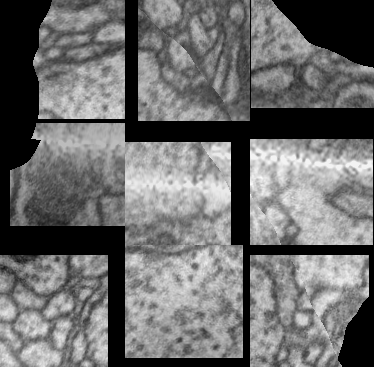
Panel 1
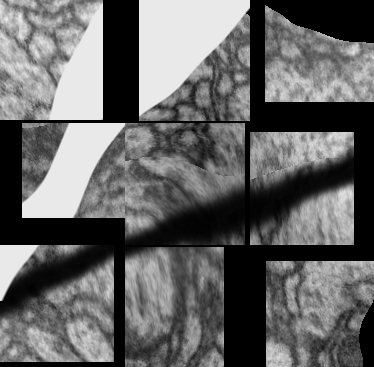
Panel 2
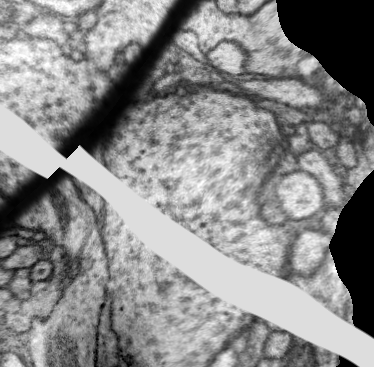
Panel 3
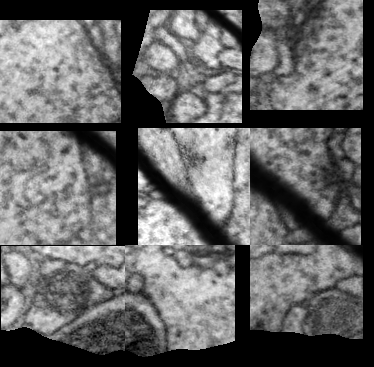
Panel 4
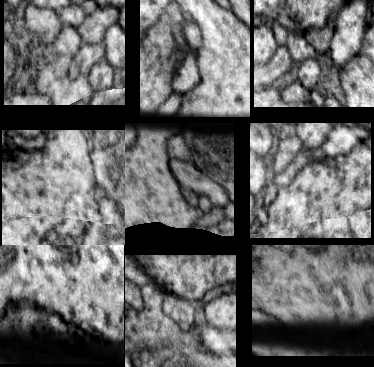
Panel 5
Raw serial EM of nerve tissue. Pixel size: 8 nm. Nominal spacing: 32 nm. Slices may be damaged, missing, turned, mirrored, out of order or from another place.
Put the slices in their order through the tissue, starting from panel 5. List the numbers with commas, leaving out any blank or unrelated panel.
5, 3, 4, 2, 1

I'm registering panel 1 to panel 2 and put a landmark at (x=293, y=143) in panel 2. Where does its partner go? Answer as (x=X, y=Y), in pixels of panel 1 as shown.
(x=213, y=345)

